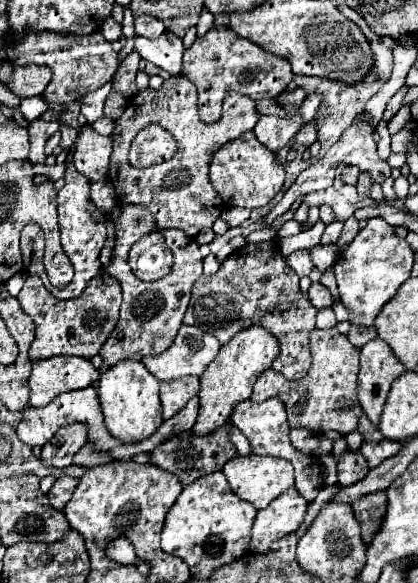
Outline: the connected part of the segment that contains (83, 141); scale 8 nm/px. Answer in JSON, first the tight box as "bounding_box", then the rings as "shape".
{"bounding_box":[74,125,112,181],"shape":[[[84,125],[76,139],[74,149],[74,167],[90,177],[92,181],[102,179],[108,173],[112,137],[96,133],[90,125]]]}

